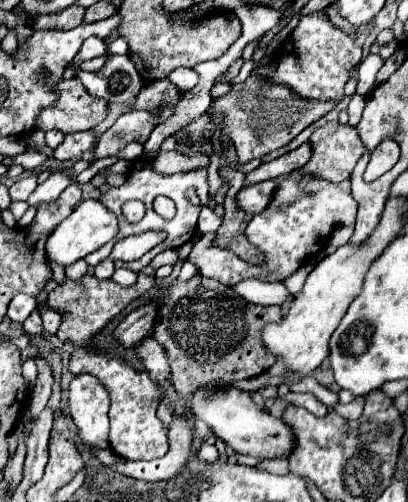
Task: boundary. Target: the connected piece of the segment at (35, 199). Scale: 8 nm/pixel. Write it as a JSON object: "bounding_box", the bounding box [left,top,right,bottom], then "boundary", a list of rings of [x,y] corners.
{"bounding_box":[27,172,72,208],"boundary":[[[54,172],[44,184],[38,184],[38,188],[29,196],[27,203],[29,206],[38,208],[42,202],[54,202],[58,200],[60,192],[72,184],[72,178],[66,172]]]}

